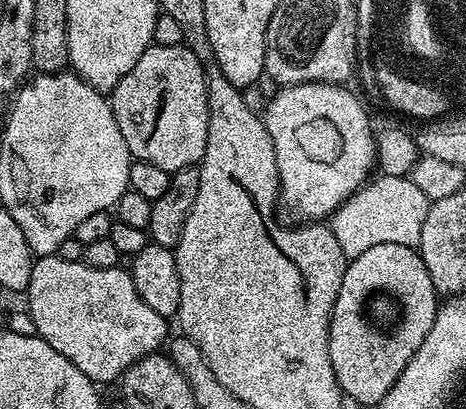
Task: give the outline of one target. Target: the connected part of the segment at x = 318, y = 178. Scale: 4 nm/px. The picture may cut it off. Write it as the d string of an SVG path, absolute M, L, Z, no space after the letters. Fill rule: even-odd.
M333 82L283 86L264 109L268 136L272 136L272 148L276 148L280 202L298 220L329 219L338 207L343 206L358 189L366 185L371 177L370 169L375 169L378 152L376 130L370 127L370 114L362 107L361 100L346 89L350 88Z

